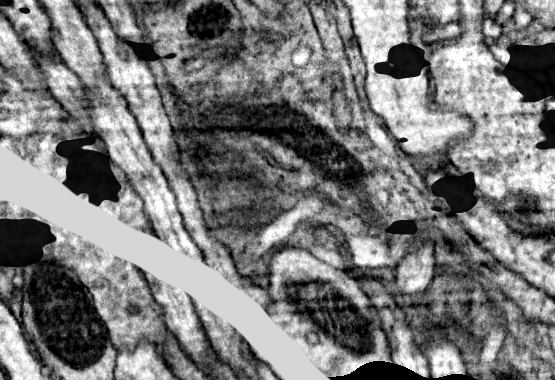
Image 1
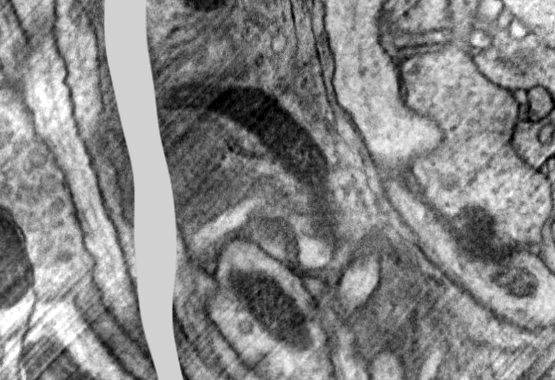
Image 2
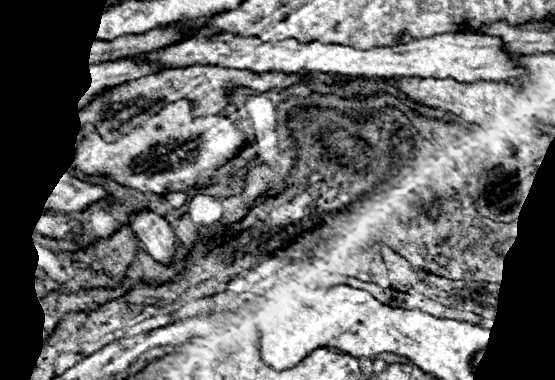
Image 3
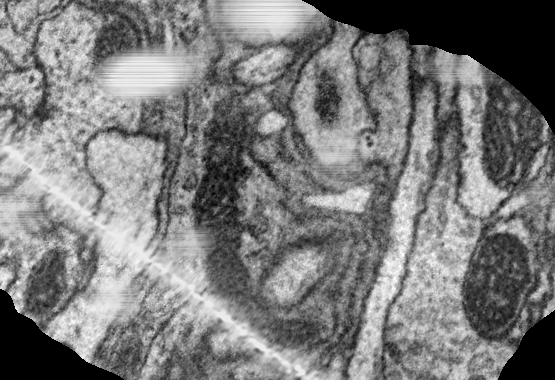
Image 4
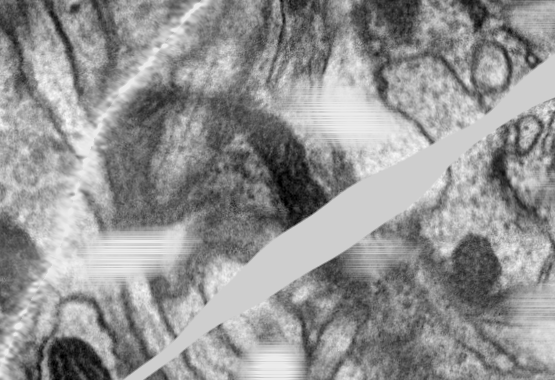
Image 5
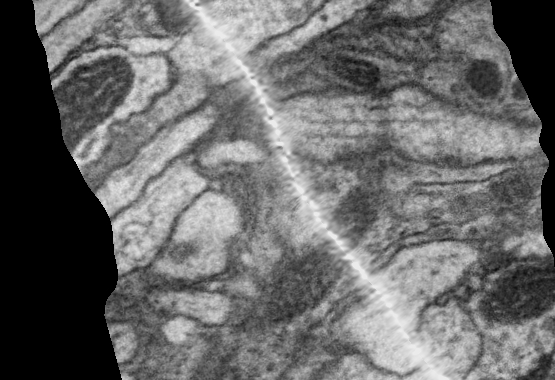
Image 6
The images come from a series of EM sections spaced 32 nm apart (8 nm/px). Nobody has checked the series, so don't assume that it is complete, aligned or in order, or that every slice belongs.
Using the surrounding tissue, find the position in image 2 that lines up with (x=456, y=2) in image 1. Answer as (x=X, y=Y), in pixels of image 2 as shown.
(x=443, y=9)

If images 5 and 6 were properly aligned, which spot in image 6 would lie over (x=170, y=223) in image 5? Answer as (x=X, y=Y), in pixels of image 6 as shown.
(x=262, y=144)

